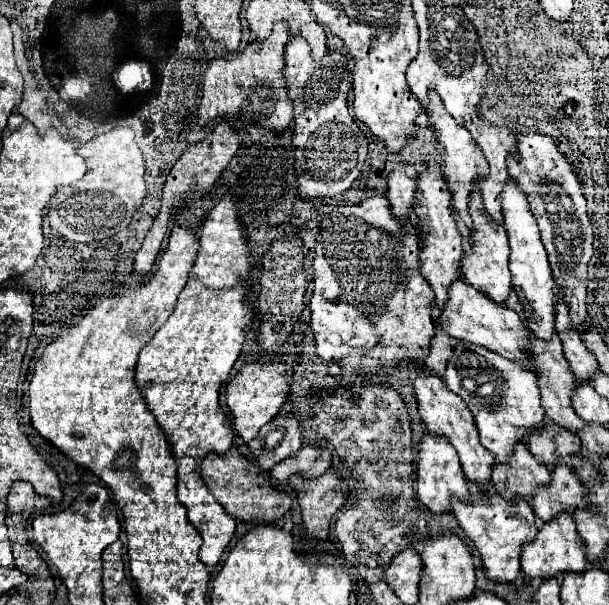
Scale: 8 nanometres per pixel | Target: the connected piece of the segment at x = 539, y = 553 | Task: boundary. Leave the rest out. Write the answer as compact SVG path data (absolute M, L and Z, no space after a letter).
M561 513L553 521L545 523L537 533L537 539L527 543L521 553L521 569L531 579L551 579L563 573L583 573L589 567L585 559L585 545L575 529L575 521L571 515Z

